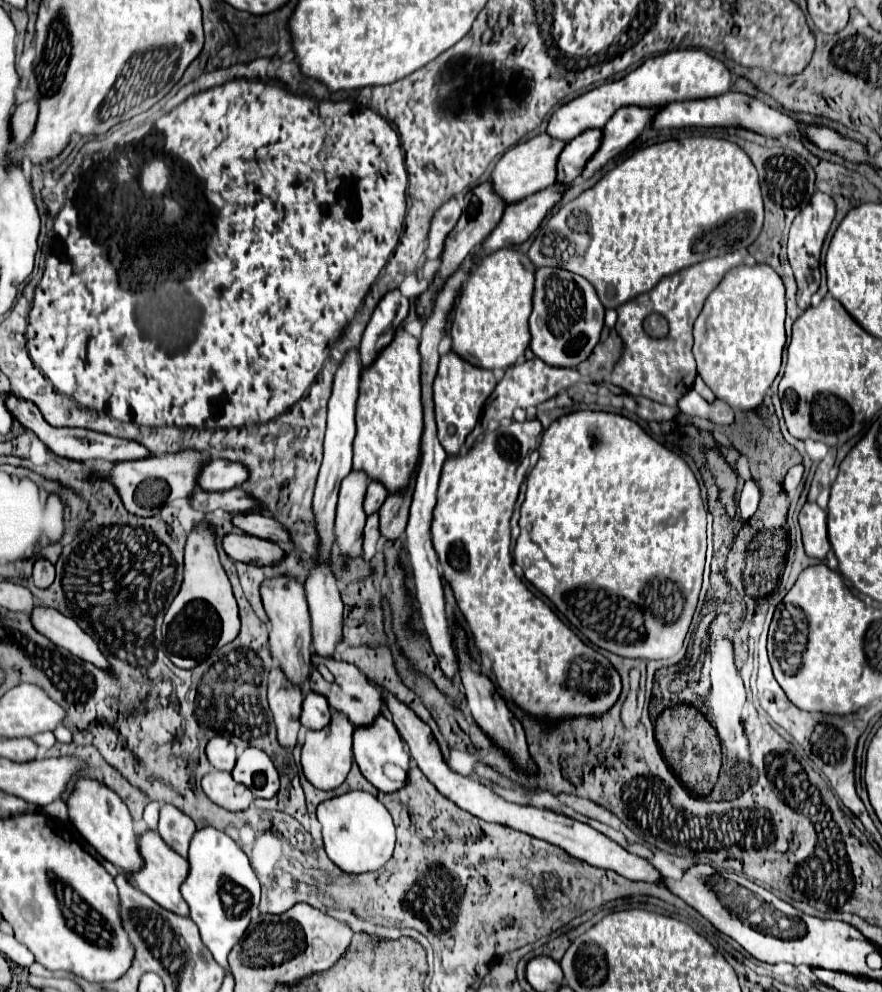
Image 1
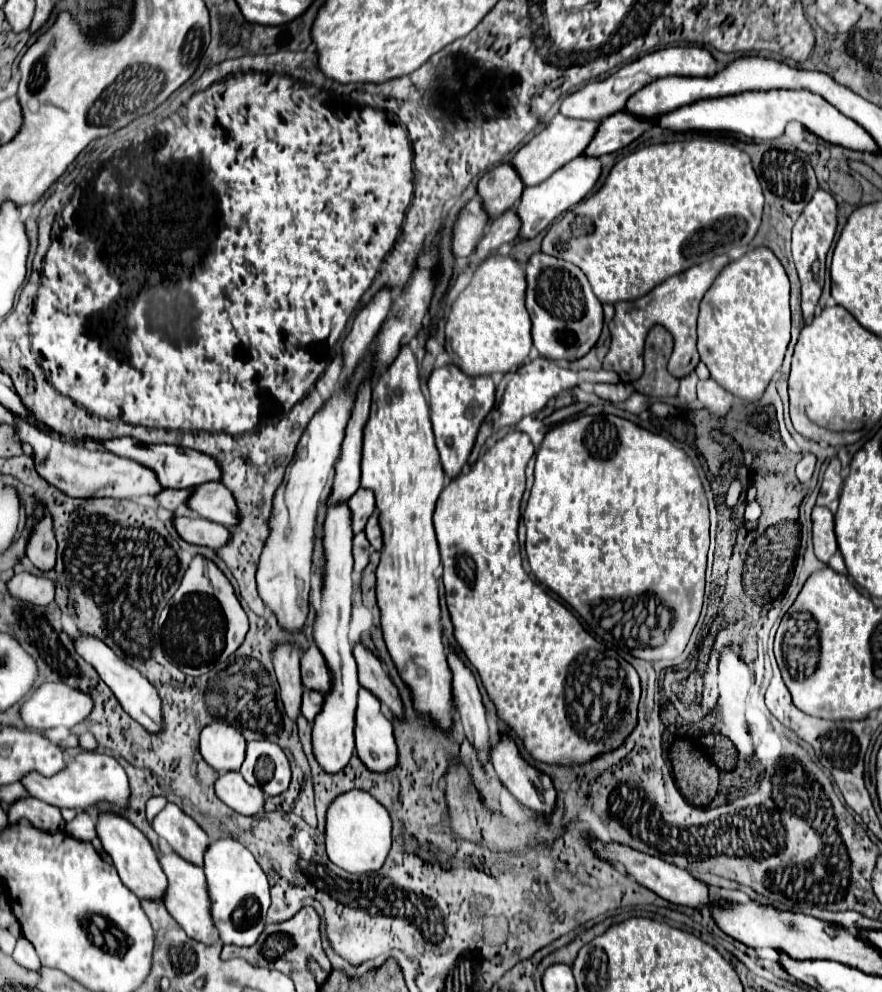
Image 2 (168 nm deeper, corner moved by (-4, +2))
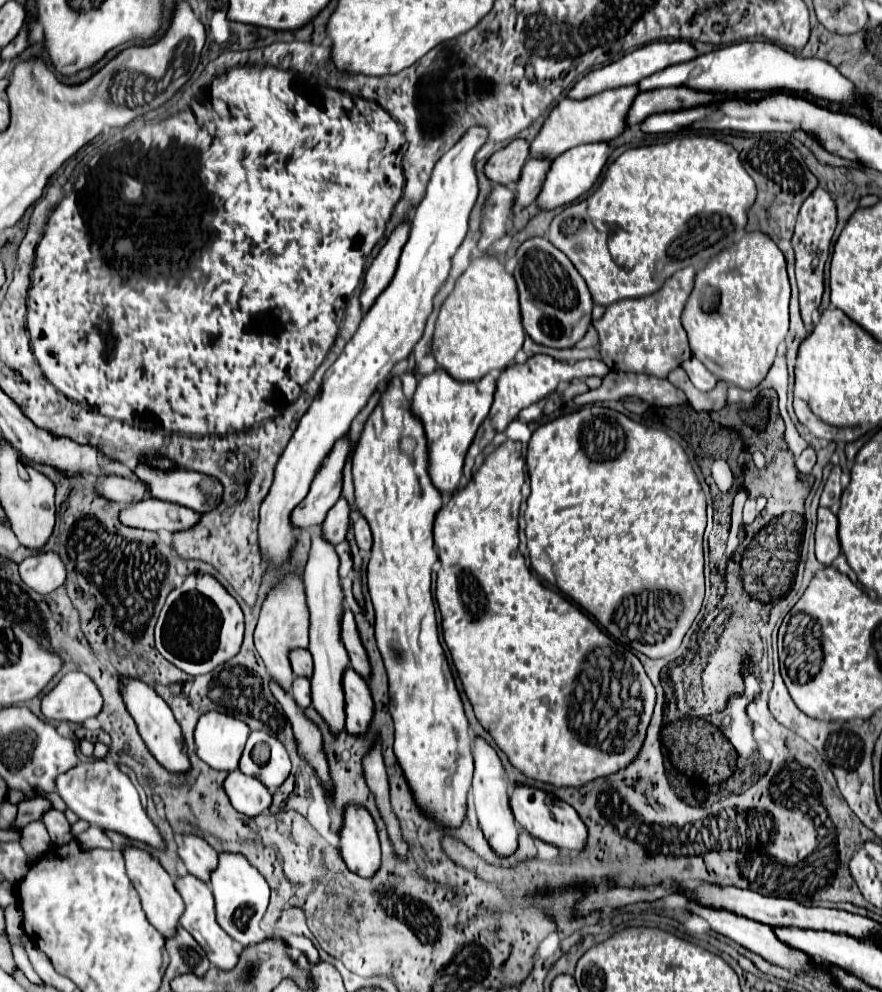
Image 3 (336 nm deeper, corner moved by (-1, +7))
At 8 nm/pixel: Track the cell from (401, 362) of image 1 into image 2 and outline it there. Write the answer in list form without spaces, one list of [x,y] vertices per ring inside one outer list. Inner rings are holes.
[[[409,345],[401,347],[395,361],[373,383],[371,413],[363,429],[361,487],[375,493],[379,523],[383,527],[385,547],[377,567],[377,601],[387,649],[401,679],[413,691],[415,707],[429,713],[447,729],[453,719],[453,699],[441,637],[437,583],[433,577],[439,565],[439,549],[431,521],[445,481],[431,429],[429,405],[419,385],[419,363]]]

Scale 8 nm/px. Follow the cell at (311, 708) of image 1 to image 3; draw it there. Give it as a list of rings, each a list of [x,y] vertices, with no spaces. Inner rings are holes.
[[[296,678],[292,684],[292,694],[300,708],[310,706],[310,680],[308,678]]]

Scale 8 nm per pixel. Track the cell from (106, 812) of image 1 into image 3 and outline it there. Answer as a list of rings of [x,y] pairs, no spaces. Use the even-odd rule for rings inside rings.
[[[126,848],[124,850],[126,856],[126,872],[134,884],[134,888],[140,894],[140,902],[142,902],[142,910],[148,918],[148,922],[164,936],[164,938],[172,938],[176,936],[176,930],[180,926],[180,916],[184,912],[184,902],[180,898],[180,894],[174,888],[174,880],[170,878],[170,874],[160,866],[160,862],[156,858],[152,858],[148,852],[138,850],[138,848]]]

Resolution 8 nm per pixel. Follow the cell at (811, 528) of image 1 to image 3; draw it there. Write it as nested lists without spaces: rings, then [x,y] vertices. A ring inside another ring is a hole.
[[[818,508],[818,526],[816,526],[816,558],[824,566],[830,566],[840,554],[838,542],[838,520],[828,508]]]

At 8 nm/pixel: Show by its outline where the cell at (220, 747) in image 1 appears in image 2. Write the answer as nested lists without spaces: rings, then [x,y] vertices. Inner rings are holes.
[[[211,723],[201,731],[201,755],[219,773],[239,771],[245,759],[245,739],[231,725]]]

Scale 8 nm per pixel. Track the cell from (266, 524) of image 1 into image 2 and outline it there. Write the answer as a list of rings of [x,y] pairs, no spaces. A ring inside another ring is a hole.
[[[205,483],[193,489],[193,499],[189,499],[189,509],[199,517],[215,521],[223,527],[237,527],[241,521],[237,503],[223,483]]]

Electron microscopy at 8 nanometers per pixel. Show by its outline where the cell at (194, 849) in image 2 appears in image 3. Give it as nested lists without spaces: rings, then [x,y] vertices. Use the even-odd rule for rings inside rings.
[[[192,834],[182,836],[182,840],[184,846],[178,850],[178,854],[188,872],[202,882],[210,882],[210,874],[218,866],[218,852],[210,844],[202,842],[202,838],[194,838]]]

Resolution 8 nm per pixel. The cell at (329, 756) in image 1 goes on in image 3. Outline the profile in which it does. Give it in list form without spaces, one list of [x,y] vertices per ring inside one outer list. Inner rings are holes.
[[[322,534],[312,536],[312,550],[304,572],[308,608],[310,608],[310,654],[314,658],[312,682],[312,706],[328,722],[330,730],[336,734],[344,728],[344,694],[342,694],[342,670],[346,670],[348,654],[340,640],[340,618],[342,618],[342,588],[338,578],[338,554],[334,546],[322,542]]]

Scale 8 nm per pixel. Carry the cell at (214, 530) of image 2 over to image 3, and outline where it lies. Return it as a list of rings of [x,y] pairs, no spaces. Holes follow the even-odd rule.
[[[144,498],[130,506],[122,506],[118,518],[124,526],[152,530],[152,532],[158,530],[178,532],[198,522],[198,514],[192,512],[190,508],[166,500],[156,500],[156,498]]]

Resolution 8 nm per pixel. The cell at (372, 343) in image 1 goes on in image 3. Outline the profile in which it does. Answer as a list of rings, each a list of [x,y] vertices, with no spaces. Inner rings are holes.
[[[344,436],[334,444],[328,458],[324,458],[324,464],[318,470],[308,496],[292,510],[290,522],[294,528],[302,530],[324,522],[324,516],[340,498],[342,466],[346,462],[348,452],[350,452],[350,438]]]

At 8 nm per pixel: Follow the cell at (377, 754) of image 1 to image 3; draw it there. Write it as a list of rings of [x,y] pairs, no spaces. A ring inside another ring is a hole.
[[[350,666],[342,674],[344,688],[344,710],[346,710],[346,730],[350,734],[364,734],[368,722],[372,720],[374,702],[368,690],[366,680],[356,674]]]

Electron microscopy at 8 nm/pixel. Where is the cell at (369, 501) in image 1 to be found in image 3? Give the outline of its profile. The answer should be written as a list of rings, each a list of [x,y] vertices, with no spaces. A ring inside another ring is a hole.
[[[342,498],[328,510],[326,520],[322,522],[322,536],[330,544],[340,544],[346,536],[346,526],[350,524],[350,508]]]

